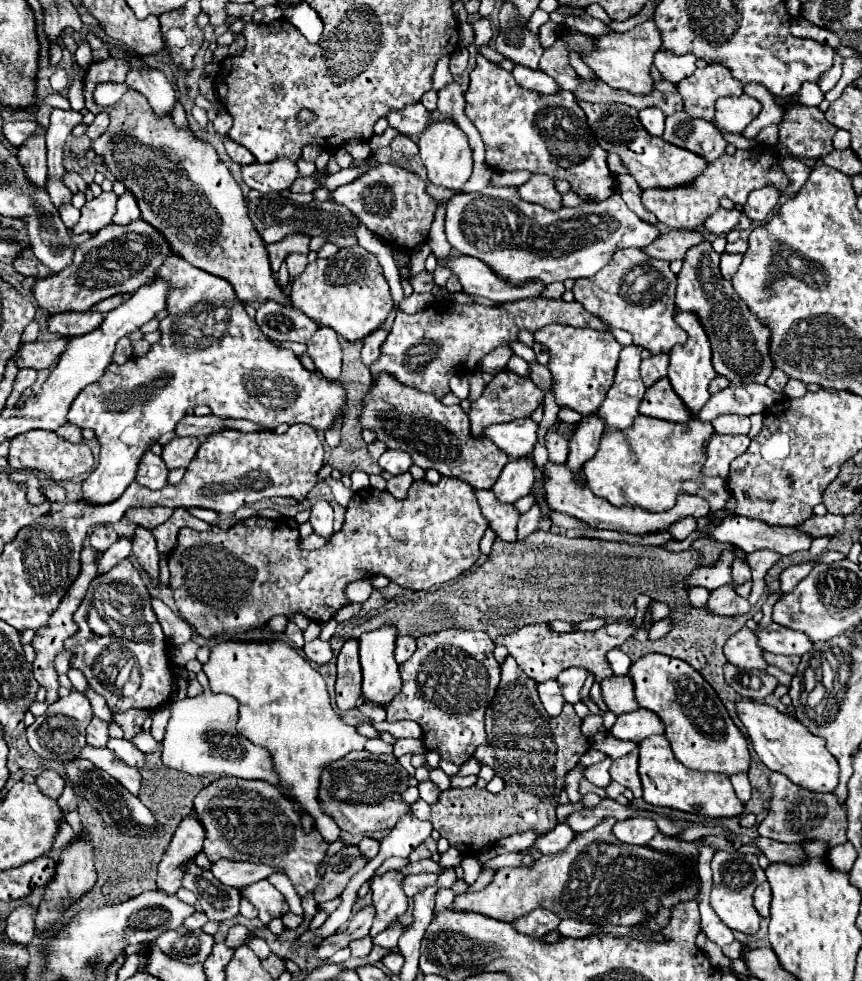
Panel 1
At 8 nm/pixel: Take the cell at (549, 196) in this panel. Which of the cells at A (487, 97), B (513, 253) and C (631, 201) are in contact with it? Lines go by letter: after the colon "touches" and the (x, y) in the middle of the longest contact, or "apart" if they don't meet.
A: touches (544, 174)
B: touches (536, 203)
C: apart

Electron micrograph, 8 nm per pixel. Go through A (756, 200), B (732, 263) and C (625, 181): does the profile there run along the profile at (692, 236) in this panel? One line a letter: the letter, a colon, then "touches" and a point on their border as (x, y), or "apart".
A: apart
B: apart
C: apart

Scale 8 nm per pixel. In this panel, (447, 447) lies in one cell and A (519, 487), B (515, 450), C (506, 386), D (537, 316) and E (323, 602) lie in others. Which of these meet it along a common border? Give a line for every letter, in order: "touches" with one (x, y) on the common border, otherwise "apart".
A: touches (499, 474)
B: touches (495, 445)
C: touches (469, 426)
D: touches (407, 385)
E: touches (461, 481)

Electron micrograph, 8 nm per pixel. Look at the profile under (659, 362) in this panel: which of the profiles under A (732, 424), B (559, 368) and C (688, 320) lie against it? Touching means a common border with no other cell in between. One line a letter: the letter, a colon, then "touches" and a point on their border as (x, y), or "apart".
A: apart
B: apart
C: touches (668, 365)

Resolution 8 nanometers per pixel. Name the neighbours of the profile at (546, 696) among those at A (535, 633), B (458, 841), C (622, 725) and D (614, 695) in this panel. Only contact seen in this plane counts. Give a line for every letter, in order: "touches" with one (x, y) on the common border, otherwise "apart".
A: touches (547, 680)
B: touches (543, 705)
C: apart
D: apart

